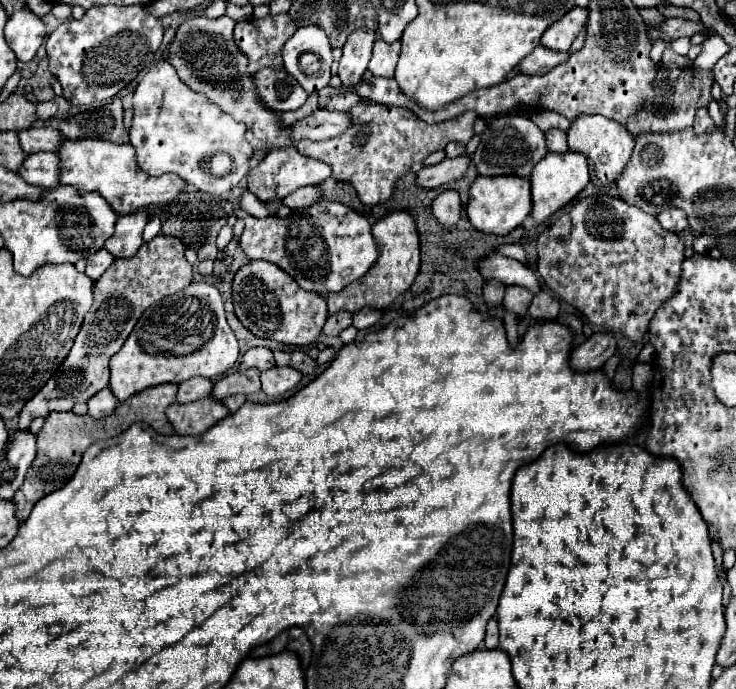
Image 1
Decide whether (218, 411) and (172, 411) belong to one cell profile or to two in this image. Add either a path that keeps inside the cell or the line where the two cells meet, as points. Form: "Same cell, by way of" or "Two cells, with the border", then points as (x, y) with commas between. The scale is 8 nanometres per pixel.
Same cell, by way of (195, 409)

